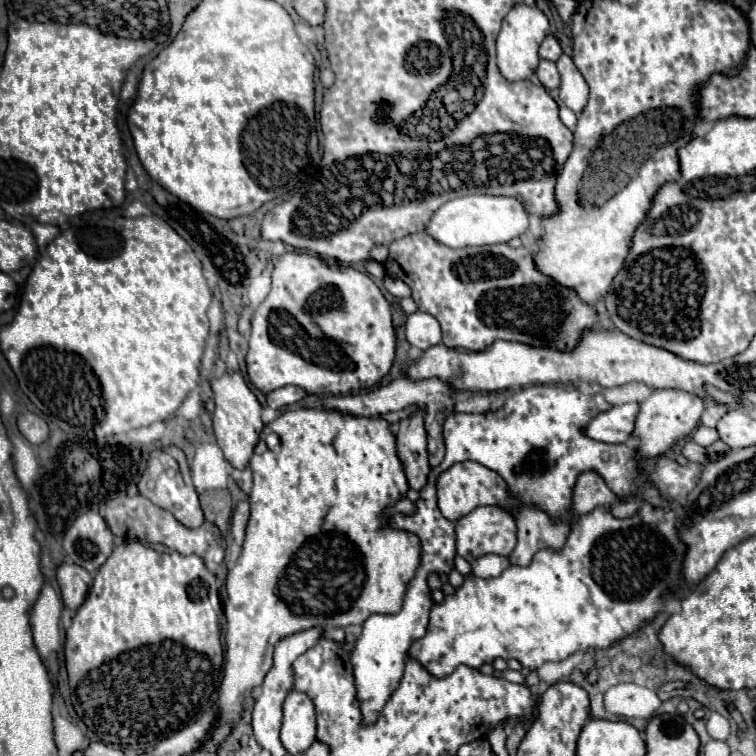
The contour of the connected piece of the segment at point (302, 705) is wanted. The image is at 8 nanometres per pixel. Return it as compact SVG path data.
M290 691L284 701L284 721L280 739L290 755L304 753L316 739L314 705L306 693Z

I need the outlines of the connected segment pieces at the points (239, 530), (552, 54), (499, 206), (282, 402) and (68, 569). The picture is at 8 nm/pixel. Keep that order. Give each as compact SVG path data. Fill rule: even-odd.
M240 501L232 513L232 537L238 545L244 543L244 529L250 519L250 505L248 501Z
M546 35L546 39L540 45L540 57L548 59L548 61L556 61L560 57L562 49L558 45L558 41L554 39L554 35Z
M464 195L444 203L426 225L426 231L442 245L452 249L468 245L508 243L528 229L528 213L520 199L502 195Z
M286 386L273 391L266 396L267 405L272 409L282 409L286 405L298 403L308 393L296 386ZM276 397L276 399L274 399Z
M62 563L56 571L56 581L60 585L64 607L76 611L86 599L86 591L92 583L92 577L86 569L80 569L78 565Z

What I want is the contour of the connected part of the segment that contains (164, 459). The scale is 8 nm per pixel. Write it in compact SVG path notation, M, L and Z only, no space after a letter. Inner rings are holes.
M162 449L152 451L152 455L148 459L148 467L142 473L142 479L138 483L138 491L140 491L140 495L148 497L154 505L158 505L162 509L168 509L188 529L198 529L204 523L204 515L202 515L200 501L198 501L198 495L196 495L196 489L194 489L192 481L188 477L184 479L180 475L178 463L168 453L164 453Z

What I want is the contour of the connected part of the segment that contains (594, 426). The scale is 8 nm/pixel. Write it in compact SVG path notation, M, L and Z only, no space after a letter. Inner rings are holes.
M638 403L614 405L608 411L598 413L590 425L586 425L586 435L602 443L626 443L632 437L634 419L638 413Z

